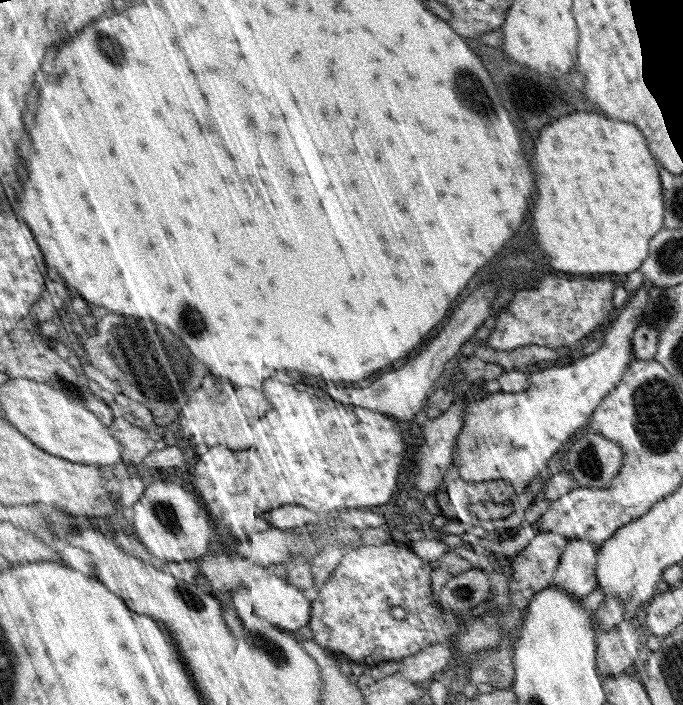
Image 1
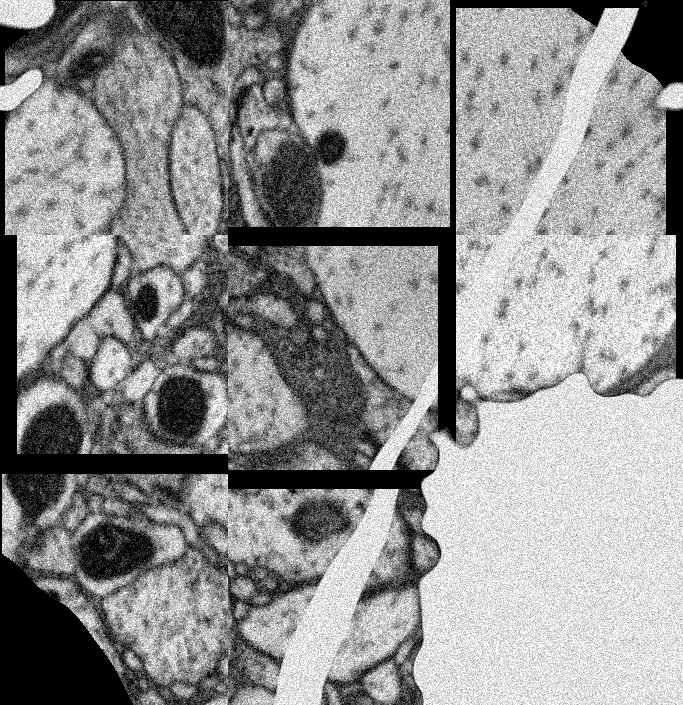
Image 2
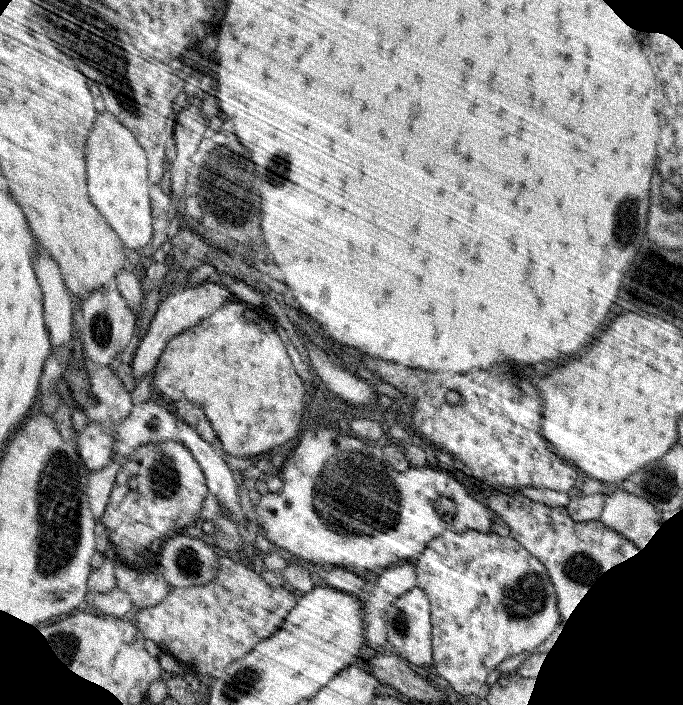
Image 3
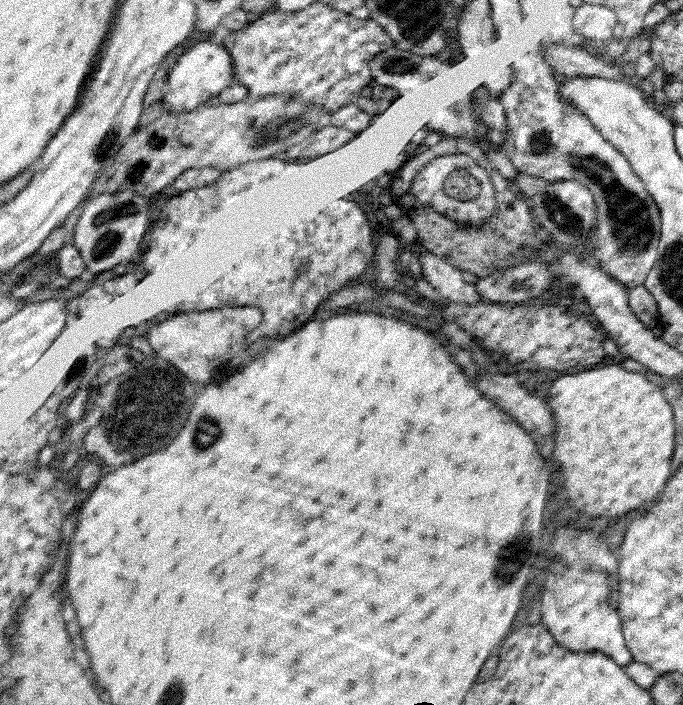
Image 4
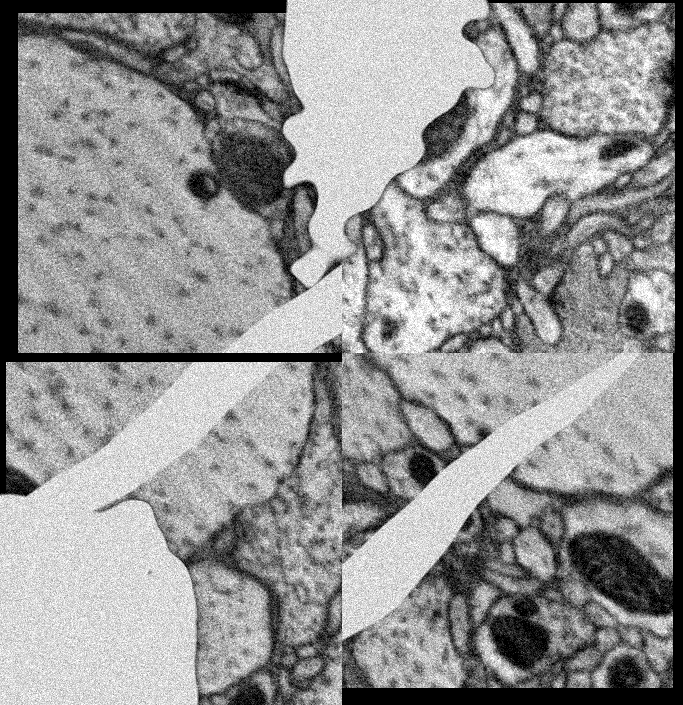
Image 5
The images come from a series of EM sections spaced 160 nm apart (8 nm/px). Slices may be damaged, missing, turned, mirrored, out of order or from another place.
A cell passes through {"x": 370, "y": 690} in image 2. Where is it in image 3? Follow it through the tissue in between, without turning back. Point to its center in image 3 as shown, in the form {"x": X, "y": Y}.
{"x": 411, "y": 632}

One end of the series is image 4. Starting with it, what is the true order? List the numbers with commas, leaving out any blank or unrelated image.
4, 1, 3, 5, 2

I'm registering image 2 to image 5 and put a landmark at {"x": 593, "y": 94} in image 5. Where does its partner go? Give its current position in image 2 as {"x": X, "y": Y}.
{"x": 199, "y": 603}

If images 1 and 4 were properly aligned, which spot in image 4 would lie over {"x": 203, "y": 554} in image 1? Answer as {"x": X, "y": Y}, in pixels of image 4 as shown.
{"x": 135, "y": 181}

